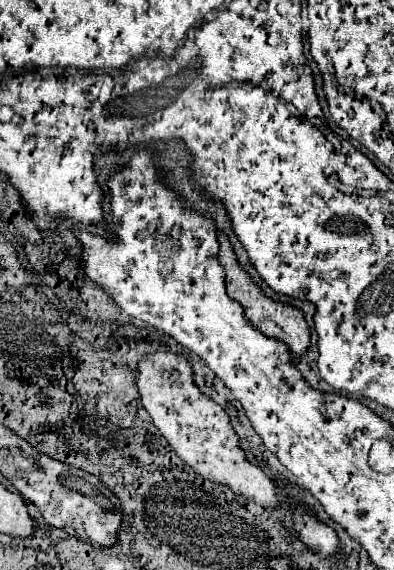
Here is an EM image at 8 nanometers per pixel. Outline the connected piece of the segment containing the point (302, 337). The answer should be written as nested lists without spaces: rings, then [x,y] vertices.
[[[218,235],[218,239],[220,239],[220,253],[218,253],[220,265],[226,271],[226,279],[224,279],[226,291],[228,291],[228,297],[232,301],[236,301],[236,303],[242,305],[244,319],[248,319],[248,323],[254,329],[258,329],[260,333],[264,333],[266,337],[272,337],[272,339],[278,339],[278,341],[286,343],[292,355],[296,355],[296,357],[304,355],[308,351],[308,345],[310,345],[310,331],[308,331],[308,325],[304,321],[302,311],[298,311],[296,307],[284,305],[284,303],[276,303],[276,301],[268,299],[266,295],[262,295],[262,291],[256,287],[256,283],[252,283],[252,279],[240,269],[240,265],[236,261],[236,255],[234,255],[228,239],[222,237],[222,235]]]

